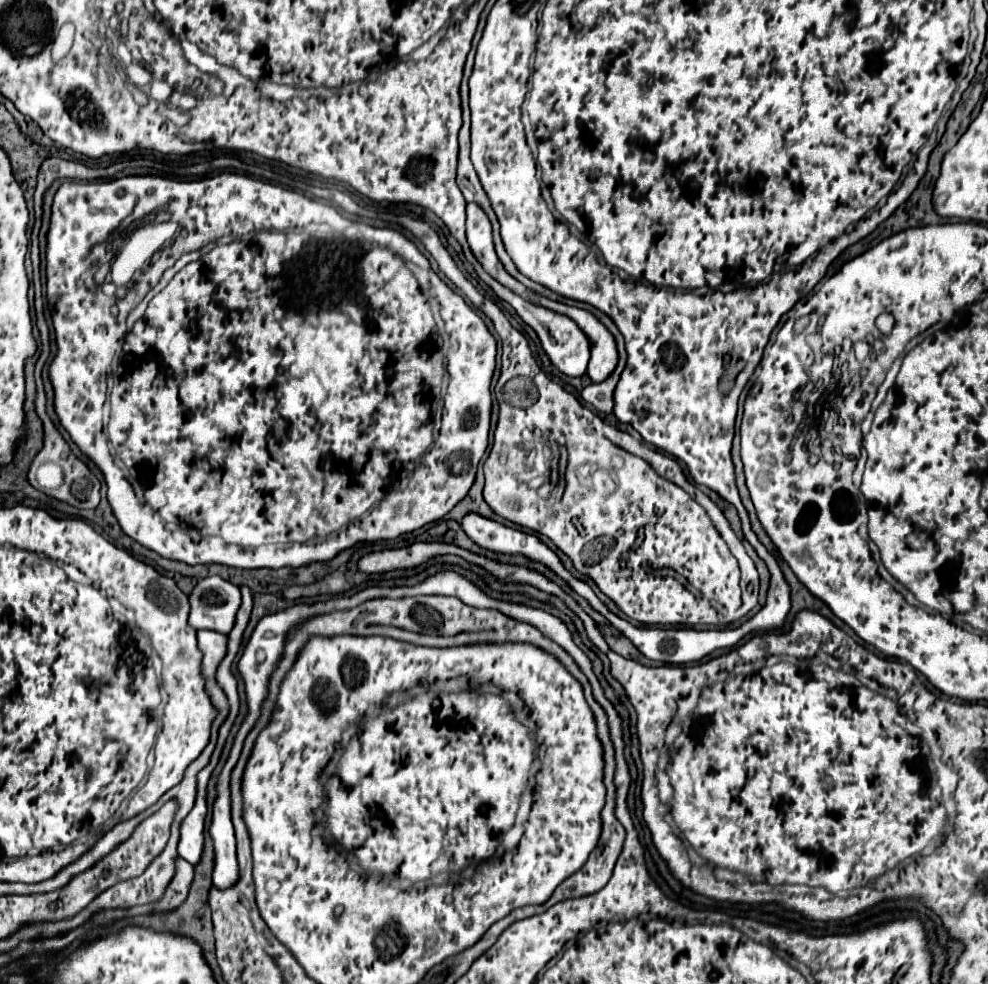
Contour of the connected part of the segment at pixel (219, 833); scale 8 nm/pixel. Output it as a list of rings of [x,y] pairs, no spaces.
[[[218,790],[212,808],[210,838],[214,844],[214,872],[212,882],[218,888],[228,888],[238,880],[238,862],[236,862],[236,840],[234,826],[230,820],[230,798],[228,790]]]

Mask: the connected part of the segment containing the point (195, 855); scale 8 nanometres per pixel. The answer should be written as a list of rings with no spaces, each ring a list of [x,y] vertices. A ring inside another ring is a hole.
[[[196,794],[192,810],[180,824],[180,842],[178,842],[178,854],[190,864],[196,864],[202,854],[204,818],[206,818],[206,800],[204,794]]]

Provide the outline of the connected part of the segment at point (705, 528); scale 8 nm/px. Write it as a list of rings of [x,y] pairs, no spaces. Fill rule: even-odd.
[[[416,222],[412,234],[424,244],[430,256],[438,262],[440,272],[456,284],[462,296],[492,320],[496,334],[502,338],[502,372],[494,388],[500,412],[498,412],[498,424],[494,430],[492,454],[488,454],[486,464],[484,464],[484,478],[486,478],[484,500],[488,502],[488,506],[502,518],[548,536],[562,552],[566,552],[572,558],[580,574],[590,576],[600,586],[600,590],[620,606],[620,610],[624,610],[630,618],[642,624],[720,626],[720,624],[730,624],[747,615],[758,604],[758,572],[756,572],[752,558],[746,554],[742,542],[732,532],[722,510],[702,490],[698,490],[694,484],[688,482],[680,464],[674,458],[662,452],[656,452],[648,444],[638,442],[630,434],[614,430],[614,428],[608,428],[608,438],[614,444],[602,434],[593,432],[593,421],[604,421],[603,418],[588,408],[584,408],[572,394],[568,394],[564,388],[548,380],[548,376],[534,362],[526,338],[510,326],[510,322],[504,318],[502,310],[493,299],[476,290],[464,278],[464,274],[456,268],[452,256],[442,246],[438,234],[430,226],[426,226],[426,222]],[[542,430],[562,432],[564,436],[564,446],[568,450],[568,468],[566,468],[566,492],[562,494],[562,498],[566,498],[566,502],[550,504],[548,498],[538,496],[538,492],[528,486],[533,457],[523,450],[522,431],[542,432]],[[660,568],[674,570],[684,582],[674,576],[662,576]]]

